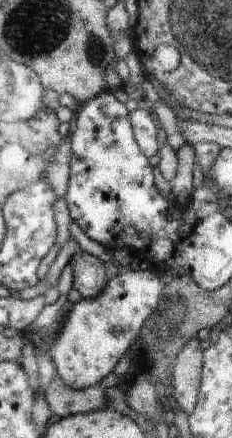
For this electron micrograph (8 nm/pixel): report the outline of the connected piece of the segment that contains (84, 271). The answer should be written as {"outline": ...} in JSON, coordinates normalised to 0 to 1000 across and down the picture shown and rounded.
{"outline":[[[345,568],[306,584],[297,605],[315,616],[310,653],[353,680],[409,680],[444,667],[466,639],[453,610],[427,589]]]}

